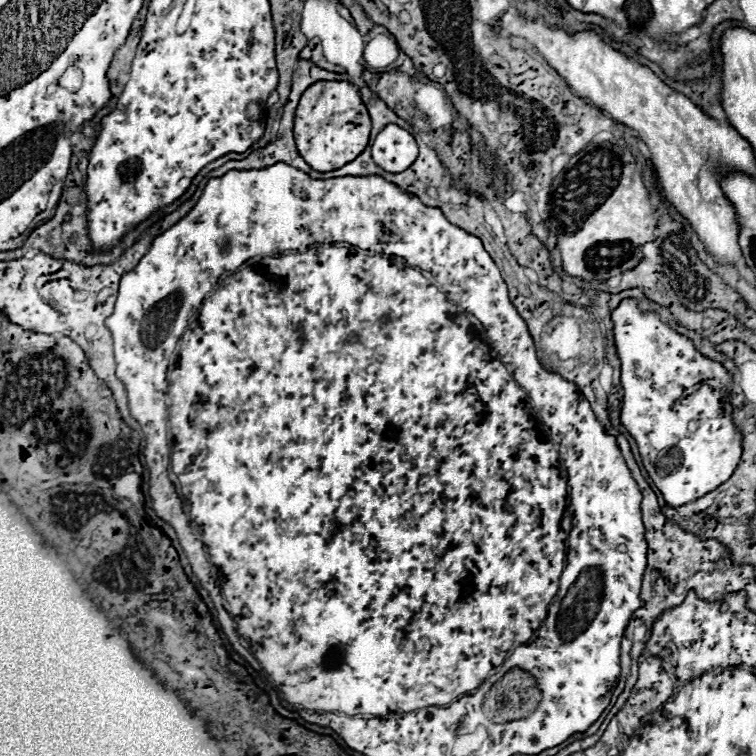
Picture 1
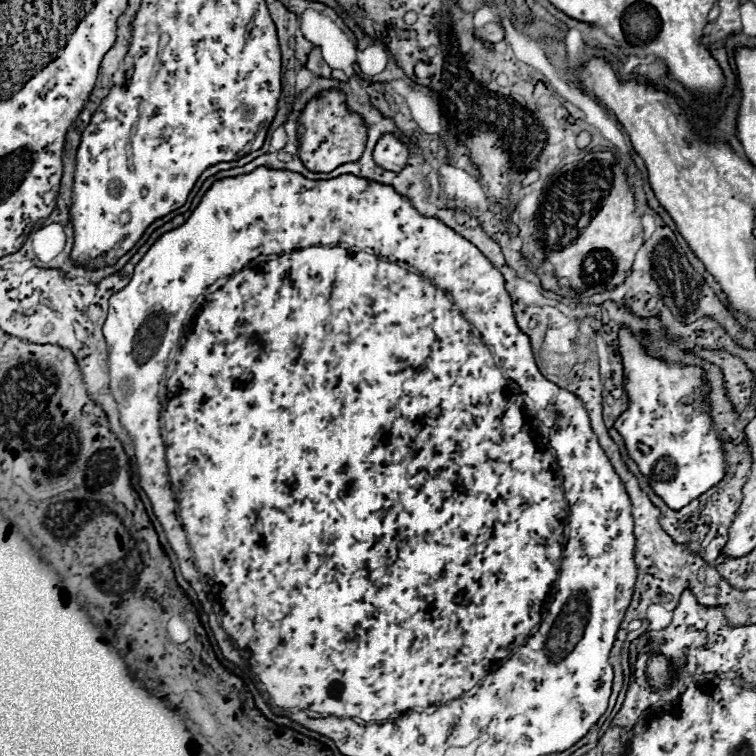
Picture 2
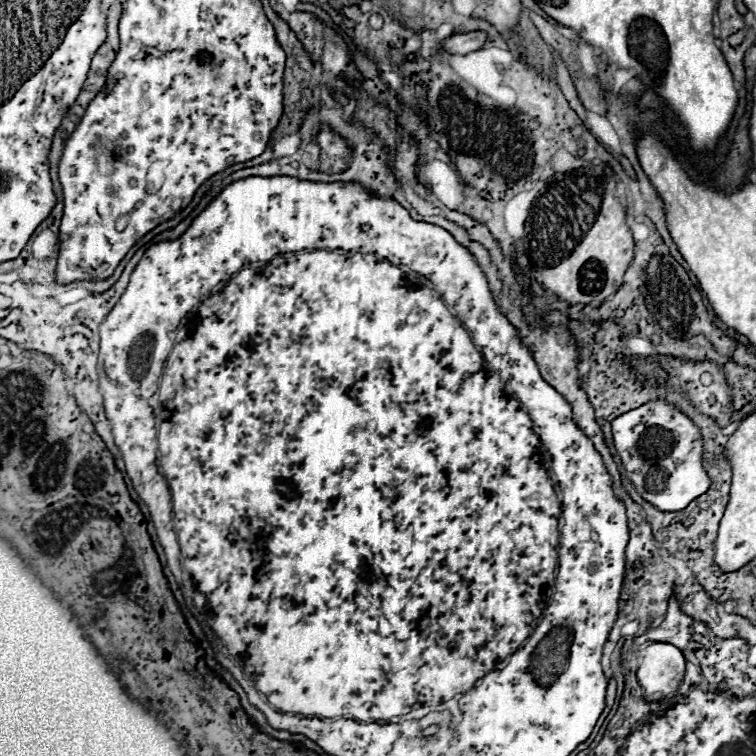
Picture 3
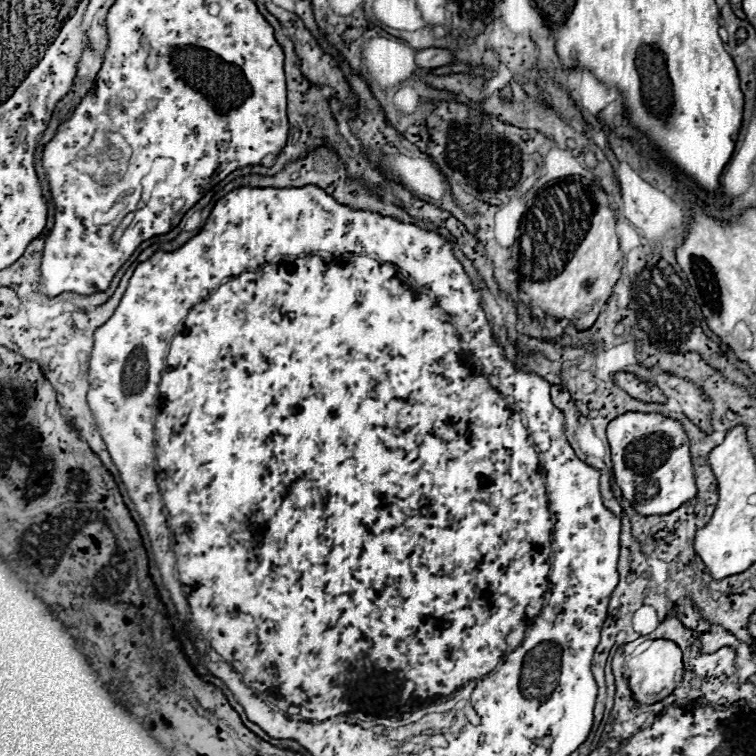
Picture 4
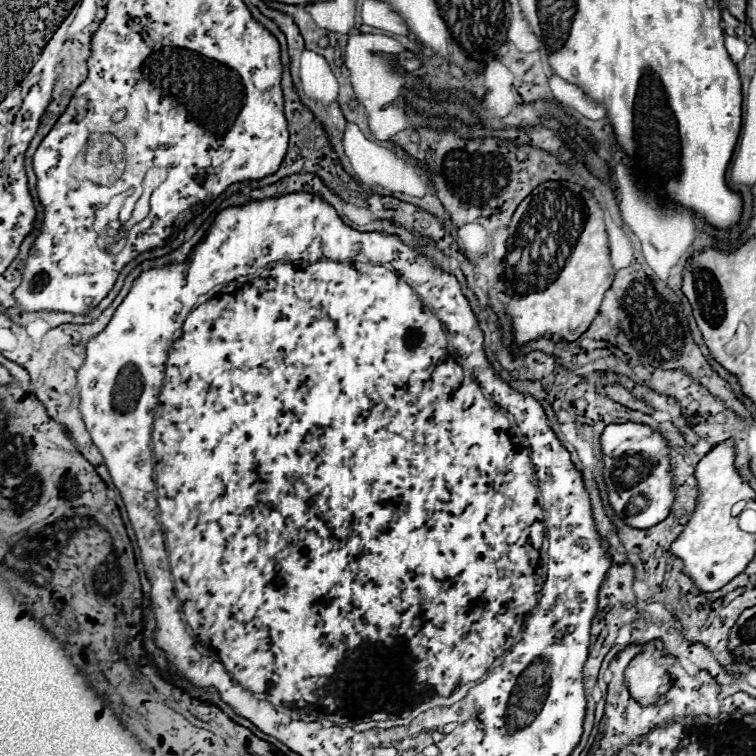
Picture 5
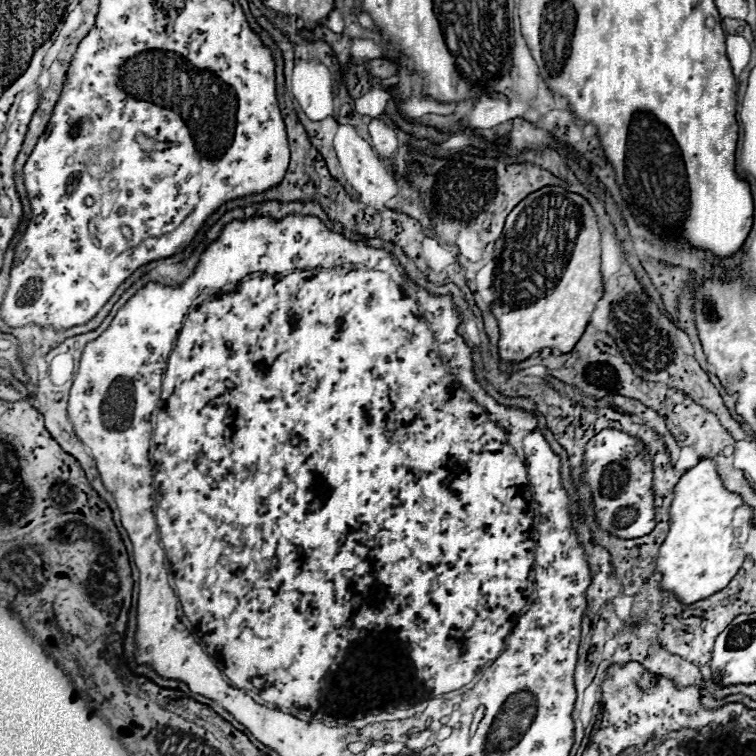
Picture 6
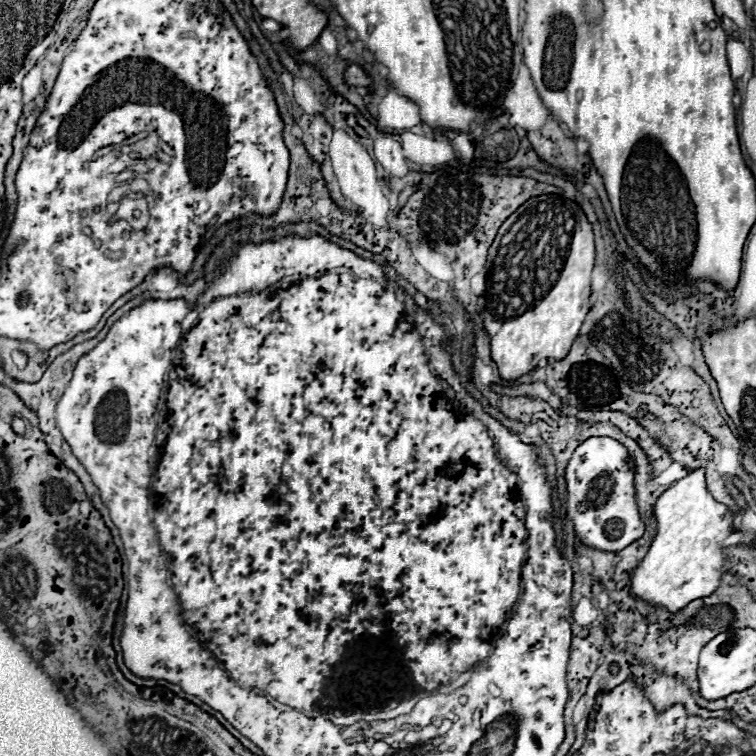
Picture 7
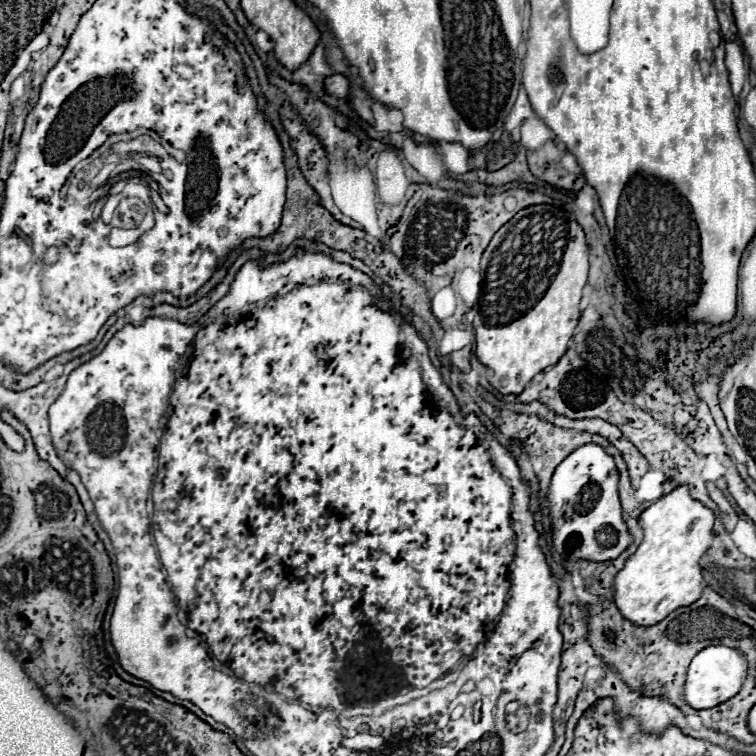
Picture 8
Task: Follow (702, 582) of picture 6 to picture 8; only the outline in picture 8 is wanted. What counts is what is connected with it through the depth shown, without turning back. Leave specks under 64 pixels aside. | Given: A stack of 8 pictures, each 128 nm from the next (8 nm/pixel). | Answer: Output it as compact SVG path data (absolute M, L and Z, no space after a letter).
M688 486L676 488L674 492L662 496L640 514L638 526L644 534L642 542L614 578L614 604L628 622L632 622L634 626L654 626L674 610L690 606L694 600L698 600L698 596L702 594L702 568L698 566L698 560L712 546L714 520L714 510L692 500L688 494Z

